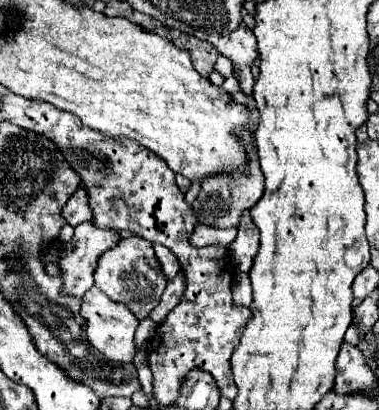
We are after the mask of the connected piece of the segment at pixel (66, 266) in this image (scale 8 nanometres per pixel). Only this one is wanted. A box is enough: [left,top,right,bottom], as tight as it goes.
[59,221,117,299]

